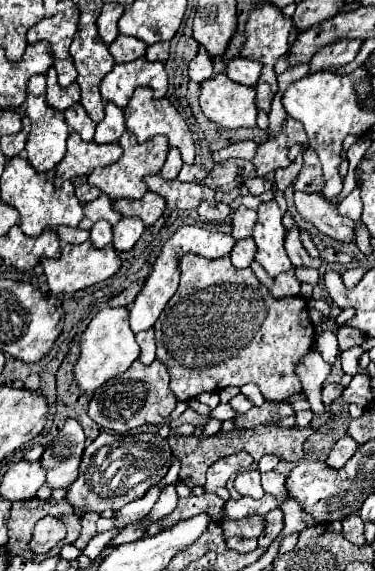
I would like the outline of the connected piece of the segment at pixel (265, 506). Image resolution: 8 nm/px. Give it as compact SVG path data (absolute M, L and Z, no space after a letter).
M263 495L263 499L251 499L251 497L241 497L239 501L229 499L223 505L223 519L243 519L249 515L265 515L267 511L279 507L277 499L273 495Z

